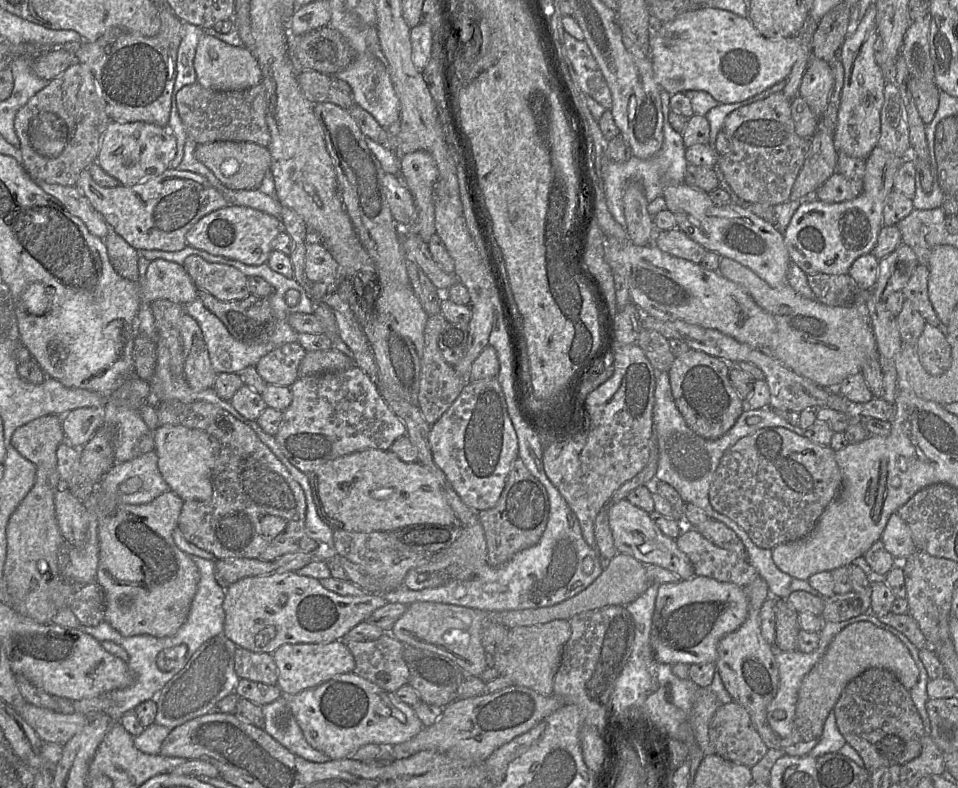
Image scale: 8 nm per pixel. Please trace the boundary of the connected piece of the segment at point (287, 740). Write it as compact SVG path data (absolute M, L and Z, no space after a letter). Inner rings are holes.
M282 695L262 707L265 718L264 731L291 753L310 762L324 763L330 760L324 753L314 749L305 739L288 701Z

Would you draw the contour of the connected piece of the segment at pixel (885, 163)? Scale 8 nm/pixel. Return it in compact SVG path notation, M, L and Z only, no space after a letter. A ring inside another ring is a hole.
M876 146L866 159L863 190L857 197L839 203L828 203L814 196L803 200L783 233L791 260L807 275L816 273L839 275L848 273L858 257L872 253L883 226L882 211L885 200L893 190L894 177L904 158L906 157L899 157Z

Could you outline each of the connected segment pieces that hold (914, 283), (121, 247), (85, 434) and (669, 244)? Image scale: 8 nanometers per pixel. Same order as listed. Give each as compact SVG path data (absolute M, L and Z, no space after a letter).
M919 263L908 283L902 289L907 300L920 312L925 321L940 326L939 317L934 310L928 295L929 269L927 264Z
M109 231L104 241L110 262L115 271L128 280L138 281L138 251L130 246L115 231Z
M83 407L62 417L65 443L80 449L104 424L104 407Z
M679 228L657 232L655 245L665 253L694 263L700 263L707 251Z

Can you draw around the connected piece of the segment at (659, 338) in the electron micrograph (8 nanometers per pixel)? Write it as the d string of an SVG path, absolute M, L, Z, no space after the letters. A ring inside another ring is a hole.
M643 329L636 344L657 372L668 372L675 360L669 340L655 330Z

